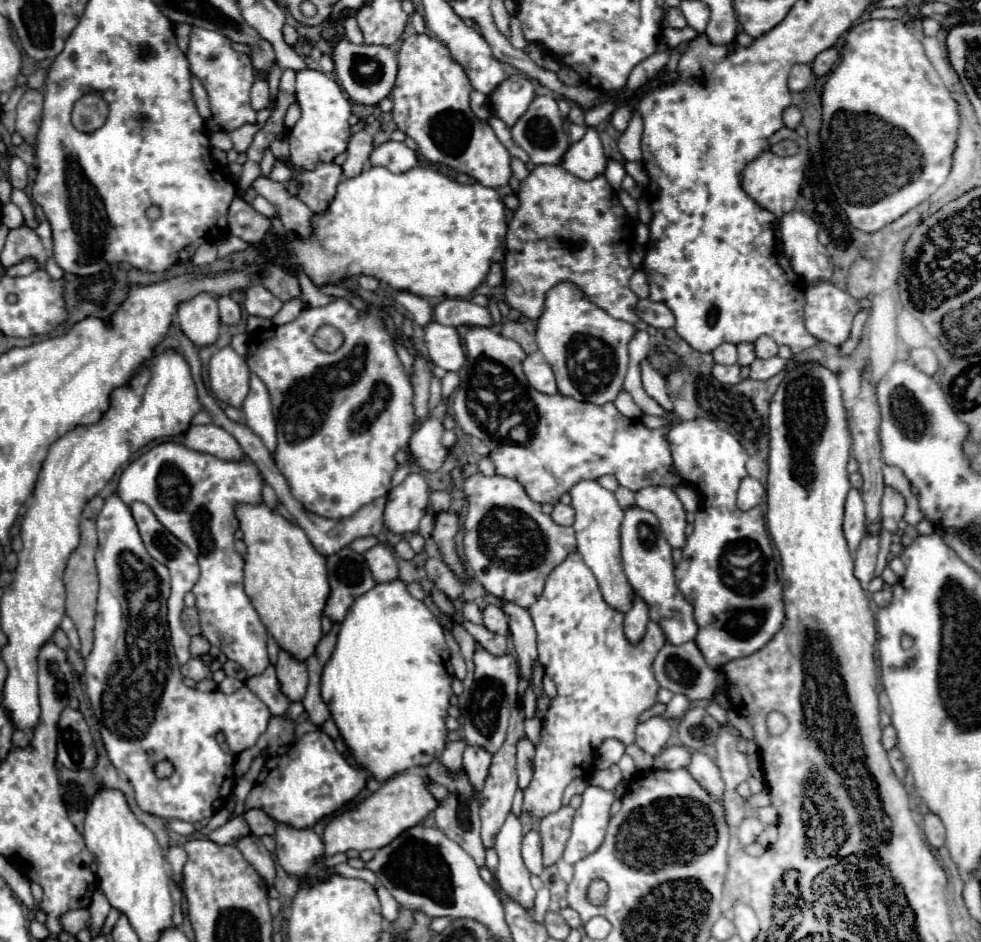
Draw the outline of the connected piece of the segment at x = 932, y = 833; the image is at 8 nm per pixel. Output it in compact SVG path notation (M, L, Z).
M931 812L925 814L923 830L925 830L925 836L927 836L931 846L935 846L935 848L943 846L943 842L945 842L945 828L943 828L943 822L941 822L939 816L935 816Z

